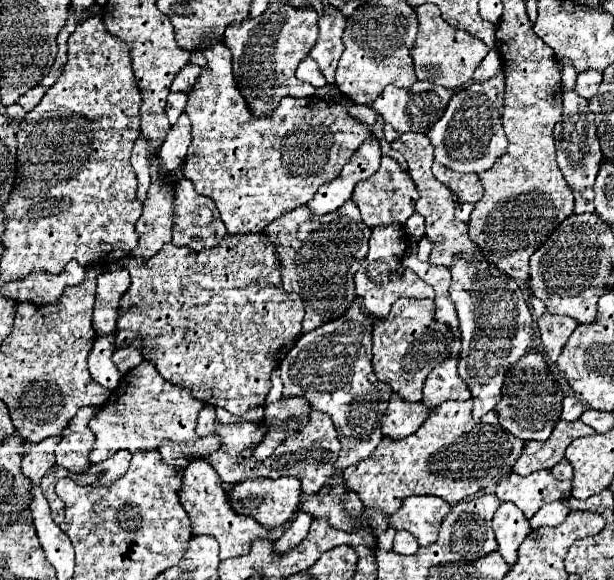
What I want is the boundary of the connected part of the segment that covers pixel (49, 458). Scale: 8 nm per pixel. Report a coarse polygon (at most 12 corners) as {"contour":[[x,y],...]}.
{"contour":[[61,435],[33,445],[21,469],[39,485],[45,471],[55,465],[55,447]]}

